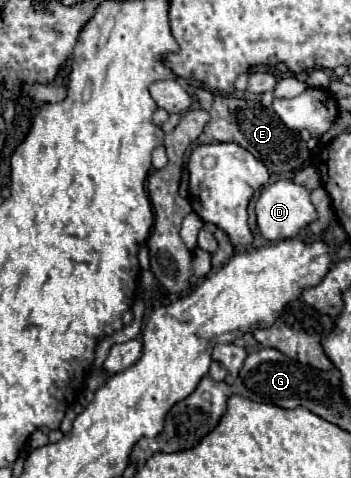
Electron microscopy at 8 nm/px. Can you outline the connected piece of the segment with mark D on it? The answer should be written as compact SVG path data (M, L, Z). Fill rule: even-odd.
M275 181L271 185L265 185L255 203L255 213L257 213L259 231L269 241L297 237L301 229L305 229L309 223L317 219L317 211L309 199L309 191L303 185L297 185L293 181Z

